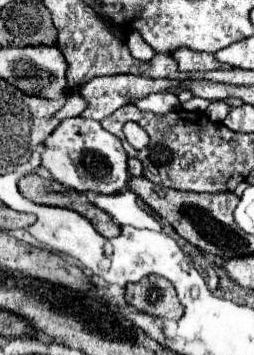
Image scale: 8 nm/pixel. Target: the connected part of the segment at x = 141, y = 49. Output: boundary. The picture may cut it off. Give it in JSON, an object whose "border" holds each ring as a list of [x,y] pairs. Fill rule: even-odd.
{"border":[[[131,34],[131,36],[127,38],[127,46],[129,46],[131,54],[133,54],[135,58],[139,58],[141,62],[149,62],[149,60],[155,56],[155,50],[153,50],[147,42],[143,42],[143,38],[137,36],[137,34]]]}

